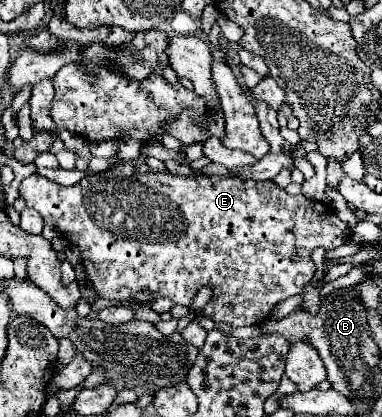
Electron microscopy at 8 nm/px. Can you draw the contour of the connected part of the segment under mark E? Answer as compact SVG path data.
M125 164L125 166L115 166L111 170L99 172L99 174L87 174L81 182L73 184L73 186L59 186L49 182L47 178L35 173L24 179L19 186L19 194L21 198L25 198L26 206L37 210L45 224L55 226L61 234L65 234L65 238L75 244L81 252L81 260L87 272L87 278L91 282L91 286L95 288L95 292L101 298L109 298L115 300L119 304L123 302L151 302L155 298L169 298L173 304L181 304L181 306L189 306L195 298L195 294L199 292L199 288L209 286L213 290L211 300L199 310L201 316L211 318L215 324L231 324L233 328L239 326L255 326L267 320L269 312L273 310L273 306L289 296L297 296L303 292L303 288L311 282L313 274L315 274L315 264L311 260L311 250L317 246L323 246L325 250L333 250L341 244L345 244L349 240L349 224L339 220L339 216L331 210L331 206L325 206L323 202L315 202L305 198L303 194L291 196L287 194L281 186L277 186L275 182L267 180L267 182L255 182L255 180L241 180L241 178L223 178L223 176L181 176L181 174L171 174L171 172L155 172L151 170L147 164Z

